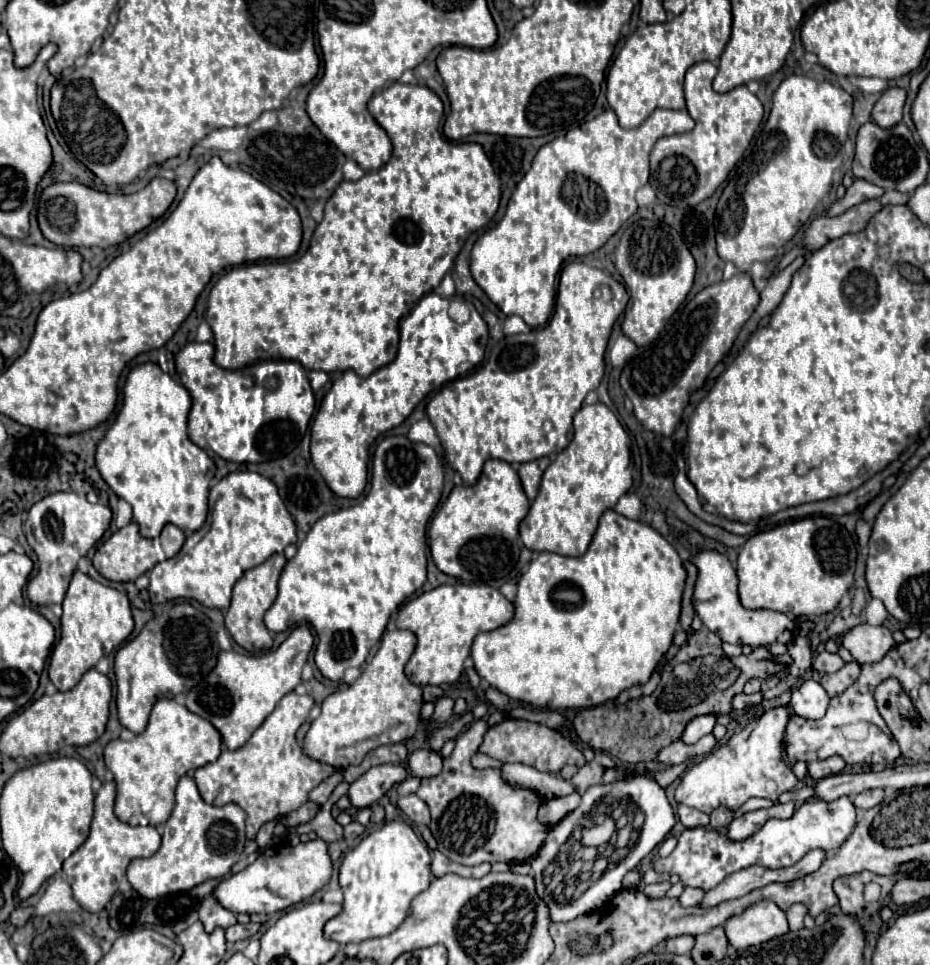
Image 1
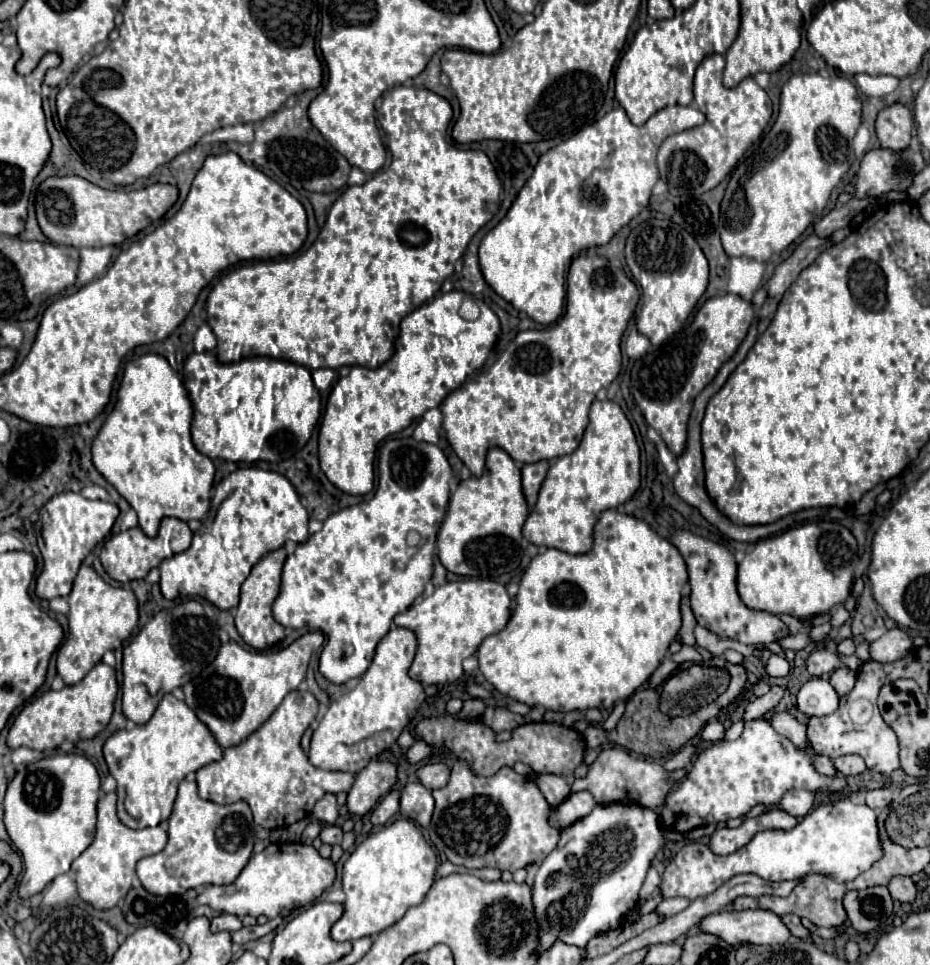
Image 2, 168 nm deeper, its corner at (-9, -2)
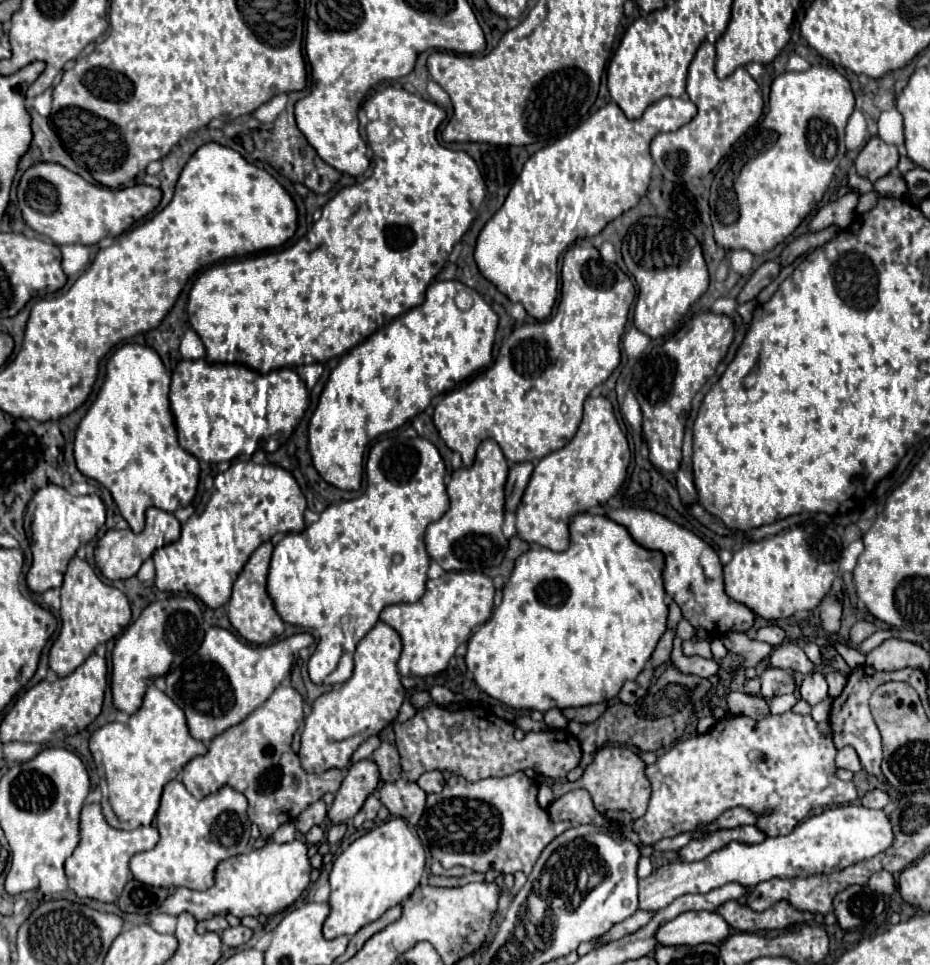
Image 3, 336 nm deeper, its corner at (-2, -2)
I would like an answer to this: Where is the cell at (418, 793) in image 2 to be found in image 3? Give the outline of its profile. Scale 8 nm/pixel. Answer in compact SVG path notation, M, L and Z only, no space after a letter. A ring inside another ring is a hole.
M400 777L398 781L382 785L380 801L392 815L406 819L410 825L416 825L424 813L426 793L416 783Z

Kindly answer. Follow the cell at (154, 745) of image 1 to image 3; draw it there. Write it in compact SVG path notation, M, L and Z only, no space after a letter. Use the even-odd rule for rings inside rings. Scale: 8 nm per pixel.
M150 685L142 707L126 723L106 723L92 733L90 751L102 767L104 817L112 827L130 831L152 823L164 785L176 779L192 757L208 753L208 747L188 733L184 711L164 691Z

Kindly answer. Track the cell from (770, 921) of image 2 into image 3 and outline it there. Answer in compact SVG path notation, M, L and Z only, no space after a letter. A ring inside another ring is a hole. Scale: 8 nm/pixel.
M686 911L676 919L664 923L656 933L660 945L722 943L726 937L726 921L720 915L708 911Z

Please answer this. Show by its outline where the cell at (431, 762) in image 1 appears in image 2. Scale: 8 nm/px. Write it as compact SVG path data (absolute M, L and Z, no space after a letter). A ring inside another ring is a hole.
M431 761L431 763L425 763L419 771L419 781L427 787L427 789L441 789L447 785L449 781L449 767L447 763L443 761Z

